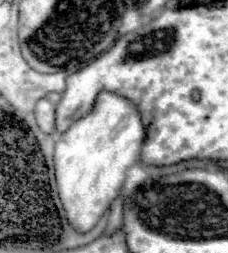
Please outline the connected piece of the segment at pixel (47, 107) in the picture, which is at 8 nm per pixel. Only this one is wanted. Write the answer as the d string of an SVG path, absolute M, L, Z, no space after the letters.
M40 100L36 106L36 122L42 132L52 134L54 132L54 104Z

